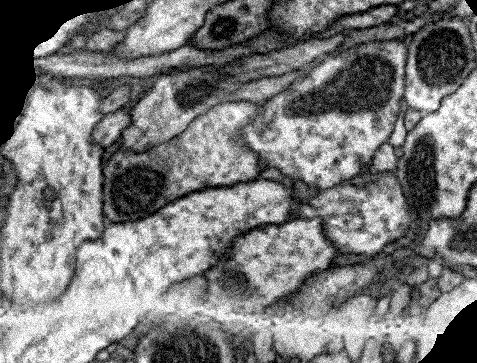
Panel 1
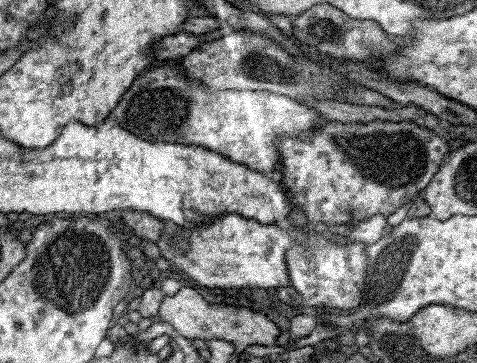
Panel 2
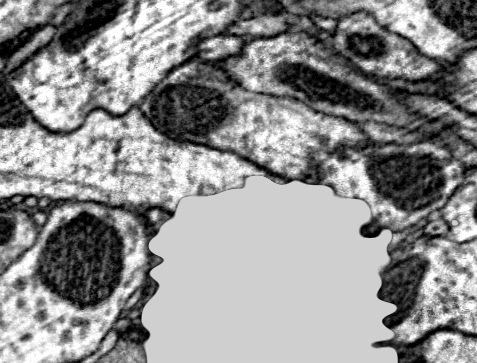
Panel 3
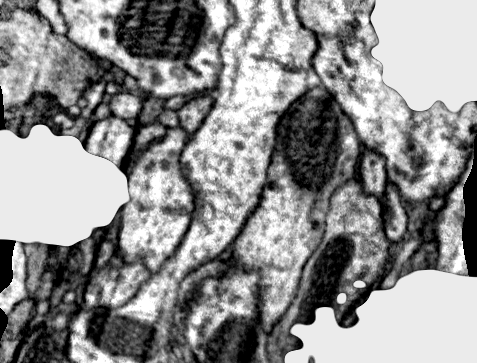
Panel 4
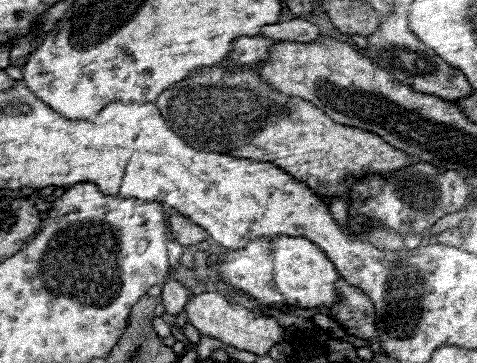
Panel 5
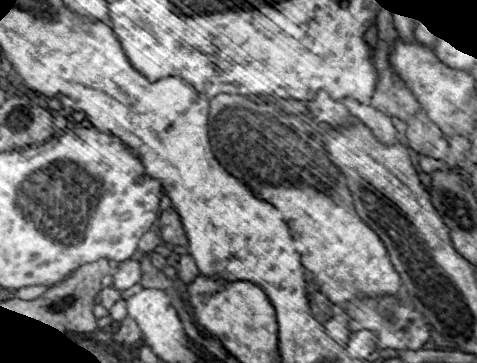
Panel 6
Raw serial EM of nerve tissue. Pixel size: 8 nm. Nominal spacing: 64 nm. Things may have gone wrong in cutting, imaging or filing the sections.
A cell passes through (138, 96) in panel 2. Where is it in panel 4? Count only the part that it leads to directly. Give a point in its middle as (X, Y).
(315, 151)

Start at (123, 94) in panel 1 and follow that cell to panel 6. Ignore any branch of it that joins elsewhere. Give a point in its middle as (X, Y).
(372, 119)

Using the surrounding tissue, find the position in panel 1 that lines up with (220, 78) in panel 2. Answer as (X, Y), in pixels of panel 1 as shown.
(173, 122)

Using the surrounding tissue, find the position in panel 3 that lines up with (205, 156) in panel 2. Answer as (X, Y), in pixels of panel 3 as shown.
(227, 158)

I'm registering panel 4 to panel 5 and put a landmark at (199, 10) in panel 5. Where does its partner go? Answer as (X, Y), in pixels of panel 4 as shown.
(412, 129)

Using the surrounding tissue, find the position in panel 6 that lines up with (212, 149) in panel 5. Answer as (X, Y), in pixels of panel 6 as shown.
(235, 169)

